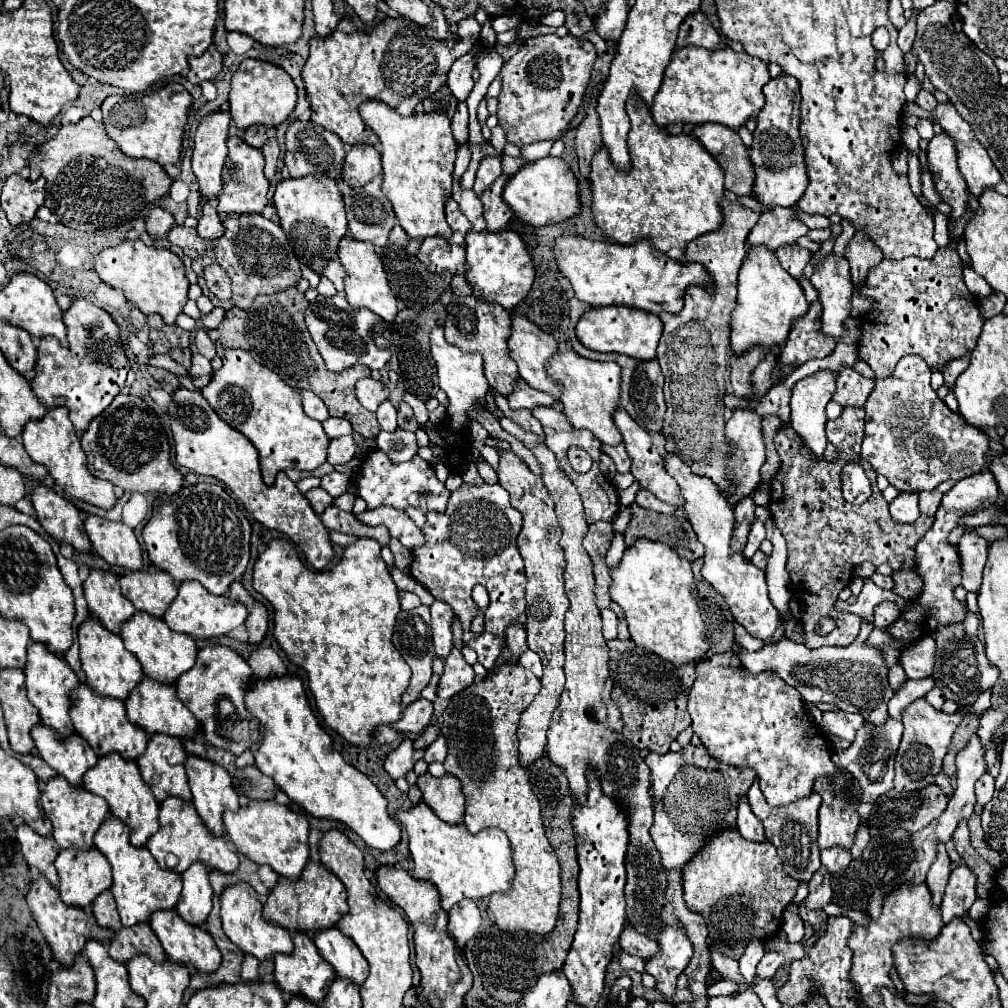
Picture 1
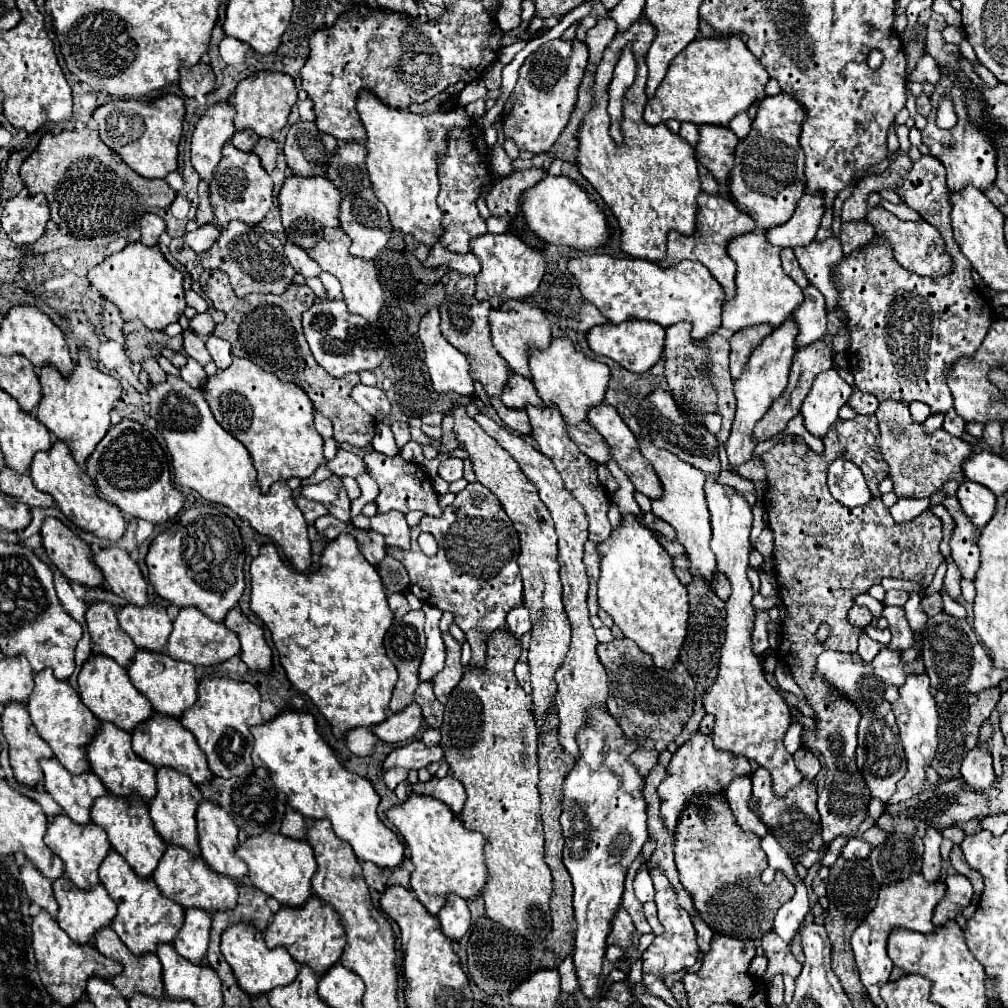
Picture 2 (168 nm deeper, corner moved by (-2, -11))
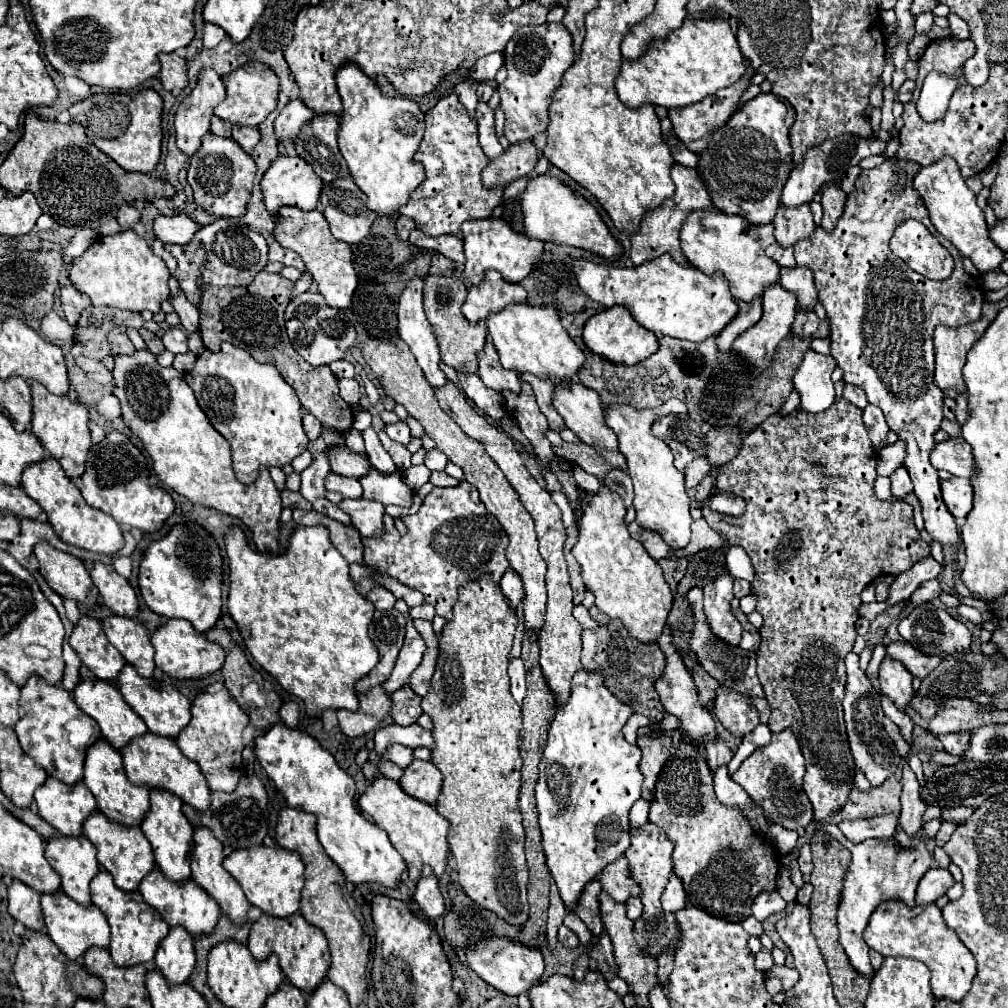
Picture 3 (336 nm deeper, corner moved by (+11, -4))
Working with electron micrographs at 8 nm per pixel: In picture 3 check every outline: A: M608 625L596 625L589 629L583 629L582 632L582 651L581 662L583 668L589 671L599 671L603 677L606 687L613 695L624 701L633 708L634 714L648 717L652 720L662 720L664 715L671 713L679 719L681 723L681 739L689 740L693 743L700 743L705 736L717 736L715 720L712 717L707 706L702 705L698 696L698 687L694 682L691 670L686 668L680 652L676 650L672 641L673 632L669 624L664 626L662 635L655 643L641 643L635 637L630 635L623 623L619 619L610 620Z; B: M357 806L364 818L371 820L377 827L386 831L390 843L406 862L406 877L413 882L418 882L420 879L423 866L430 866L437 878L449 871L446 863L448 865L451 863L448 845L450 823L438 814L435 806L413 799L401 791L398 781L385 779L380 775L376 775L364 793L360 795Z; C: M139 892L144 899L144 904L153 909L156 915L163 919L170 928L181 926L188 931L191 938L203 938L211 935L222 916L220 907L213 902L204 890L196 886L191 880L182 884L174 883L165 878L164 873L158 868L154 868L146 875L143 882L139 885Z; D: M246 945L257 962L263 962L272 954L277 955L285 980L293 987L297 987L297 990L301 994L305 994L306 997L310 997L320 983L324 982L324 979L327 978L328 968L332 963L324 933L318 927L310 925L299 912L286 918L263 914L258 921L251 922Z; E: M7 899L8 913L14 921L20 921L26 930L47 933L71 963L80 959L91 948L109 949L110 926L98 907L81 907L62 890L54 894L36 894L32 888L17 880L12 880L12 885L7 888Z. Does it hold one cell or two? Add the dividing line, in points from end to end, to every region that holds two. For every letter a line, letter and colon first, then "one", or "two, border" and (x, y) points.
A: two, border (655, 643), (665, 660), (653, 686), (659, 696), (659, 702), (667, 712)
B: one
C: one
D: one
E: two, border (40, 894), (39, 907), (43, 918), (44, 930)

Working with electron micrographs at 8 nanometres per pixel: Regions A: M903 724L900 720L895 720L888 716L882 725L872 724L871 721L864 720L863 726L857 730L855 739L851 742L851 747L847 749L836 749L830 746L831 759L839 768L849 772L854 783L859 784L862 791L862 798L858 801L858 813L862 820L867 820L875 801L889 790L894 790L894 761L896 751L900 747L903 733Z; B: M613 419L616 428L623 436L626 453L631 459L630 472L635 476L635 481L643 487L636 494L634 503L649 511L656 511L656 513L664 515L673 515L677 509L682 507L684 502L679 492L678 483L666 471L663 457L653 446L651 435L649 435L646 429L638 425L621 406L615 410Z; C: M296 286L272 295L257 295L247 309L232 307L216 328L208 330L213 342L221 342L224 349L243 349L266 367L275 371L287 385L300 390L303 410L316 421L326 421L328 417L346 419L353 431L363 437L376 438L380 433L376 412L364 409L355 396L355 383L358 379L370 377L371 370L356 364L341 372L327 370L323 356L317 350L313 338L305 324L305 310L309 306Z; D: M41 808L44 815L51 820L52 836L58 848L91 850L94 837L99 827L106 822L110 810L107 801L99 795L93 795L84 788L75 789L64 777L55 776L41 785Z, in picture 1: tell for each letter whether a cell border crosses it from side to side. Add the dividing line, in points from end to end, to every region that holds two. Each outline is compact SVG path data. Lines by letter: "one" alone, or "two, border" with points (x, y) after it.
A: one
B: two, border (642, 489), (645, 488), (660, 500), (671, 504), (676, 509)
C: two, border (300, 390), (310, 389), (322, 401), (330, 415)
D: one

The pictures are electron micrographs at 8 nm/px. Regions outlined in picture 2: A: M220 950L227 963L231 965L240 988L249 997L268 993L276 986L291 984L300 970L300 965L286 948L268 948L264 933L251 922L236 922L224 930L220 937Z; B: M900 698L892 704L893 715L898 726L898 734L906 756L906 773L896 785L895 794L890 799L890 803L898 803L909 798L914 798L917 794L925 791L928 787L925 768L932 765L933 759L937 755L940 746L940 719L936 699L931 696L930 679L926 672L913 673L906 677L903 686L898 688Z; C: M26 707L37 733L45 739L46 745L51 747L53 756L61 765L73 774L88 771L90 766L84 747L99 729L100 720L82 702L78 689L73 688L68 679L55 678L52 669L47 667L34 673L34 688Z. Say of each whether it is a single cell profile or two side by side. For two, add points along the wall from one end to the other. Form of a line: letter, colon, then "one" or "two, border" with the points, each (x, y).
A: one
B: one
C: one

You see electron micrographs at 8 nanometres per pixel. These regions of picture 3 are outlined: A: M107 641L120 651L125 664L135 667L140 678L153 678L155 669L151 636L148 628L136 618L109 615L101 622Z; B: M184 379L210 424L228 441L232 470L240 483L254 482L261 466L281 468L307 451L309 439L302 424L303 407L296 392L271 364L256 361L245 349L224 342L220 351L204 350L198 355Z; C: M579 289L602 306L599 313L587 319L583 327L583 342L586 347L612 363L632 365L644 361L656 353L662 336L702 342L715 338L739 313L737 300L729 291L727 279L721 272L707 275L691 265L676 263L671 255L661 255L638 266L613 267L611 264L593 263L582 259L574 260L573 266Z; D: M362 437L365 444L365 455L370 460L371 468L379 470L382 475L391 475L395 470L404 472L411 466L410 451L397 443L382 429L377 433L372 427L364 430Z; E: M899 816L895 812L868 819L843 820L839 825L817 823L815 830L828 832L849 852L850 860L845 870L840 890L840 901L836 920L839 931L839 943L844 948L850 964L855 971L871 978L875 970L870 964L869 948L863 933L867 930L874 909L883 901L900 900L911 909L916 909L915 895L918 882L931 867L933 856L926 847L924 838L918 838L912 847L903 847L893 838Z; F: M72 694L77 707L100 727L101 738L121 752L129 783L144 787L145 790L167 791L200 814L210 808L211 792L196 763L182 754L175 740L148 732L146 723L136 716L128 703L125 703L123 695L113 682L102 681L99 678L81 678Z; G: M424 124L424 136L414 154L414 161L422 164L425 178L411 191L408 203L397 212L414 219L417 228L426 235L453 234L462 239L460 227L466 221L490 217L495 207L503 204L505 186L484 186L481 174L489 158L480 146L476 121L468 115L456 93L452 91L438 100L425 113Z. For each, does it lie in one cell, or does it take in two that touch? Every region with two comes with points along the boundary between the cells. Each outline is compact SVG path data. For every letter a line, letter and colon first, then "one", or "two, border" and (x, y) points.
A: one
B: one
C: two, border (602, 308), (614, 304), (623, 304), (641, 326), (651, 330), (659, 339)
D: two, border (377, 433), (381, 446), (397, 469)
E: two, border (839, 825), (838, 828), (855, 843), (871, 837), (892, 838)
F: two, border (147, 732), (134, 738), (120, 751)
G: one

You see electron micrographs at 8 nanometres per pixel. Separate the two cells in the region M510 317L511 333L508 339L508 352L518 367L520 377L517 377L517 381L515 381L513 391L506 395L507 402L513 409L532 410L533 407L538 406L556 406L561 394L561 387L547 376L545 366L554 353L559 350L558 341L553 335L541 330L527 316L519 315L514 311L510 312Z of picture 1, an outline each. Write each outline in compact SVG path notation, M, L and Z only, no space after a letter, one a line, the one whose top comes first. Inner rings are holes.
M514 311L510 312L510 317L511 333L508 339L508 352L518 367L519 375L530 387L548 393L558 401L561 394L561 387L558 386L556 381L549 378L547 372L545 372L547 362L549 362L549 359L559 350L558 341L556 341L553 335L541 330L539 326L535 324L534 321L529 320L527 316L519 315Z
M521 376L517 377L513 391L509 395L506 395L506 399L513 409L532 410L533 407L552 407L558 404L552 395L530 387Z

